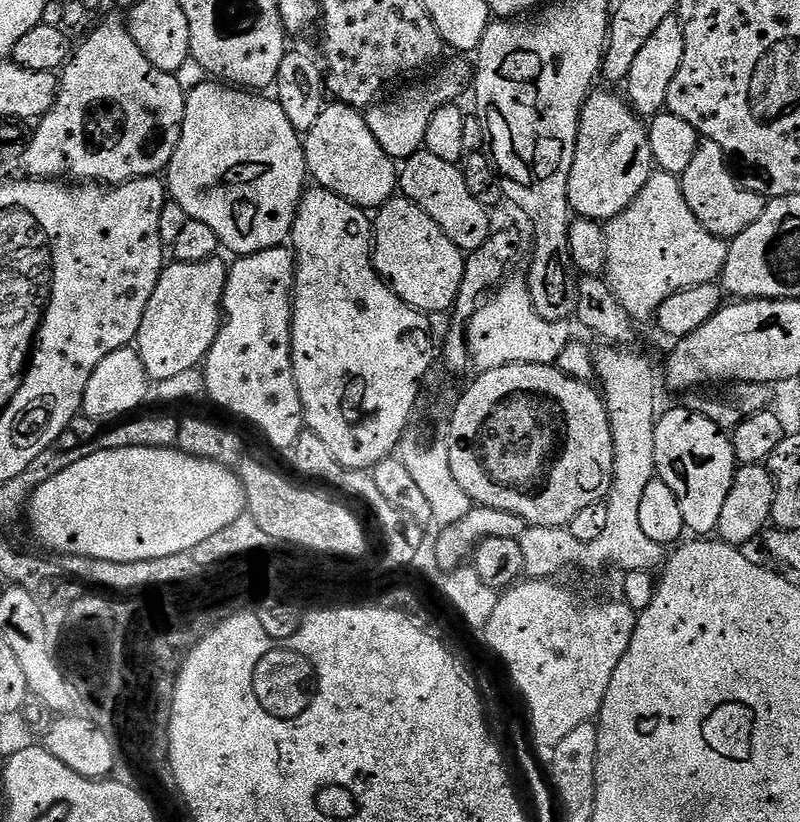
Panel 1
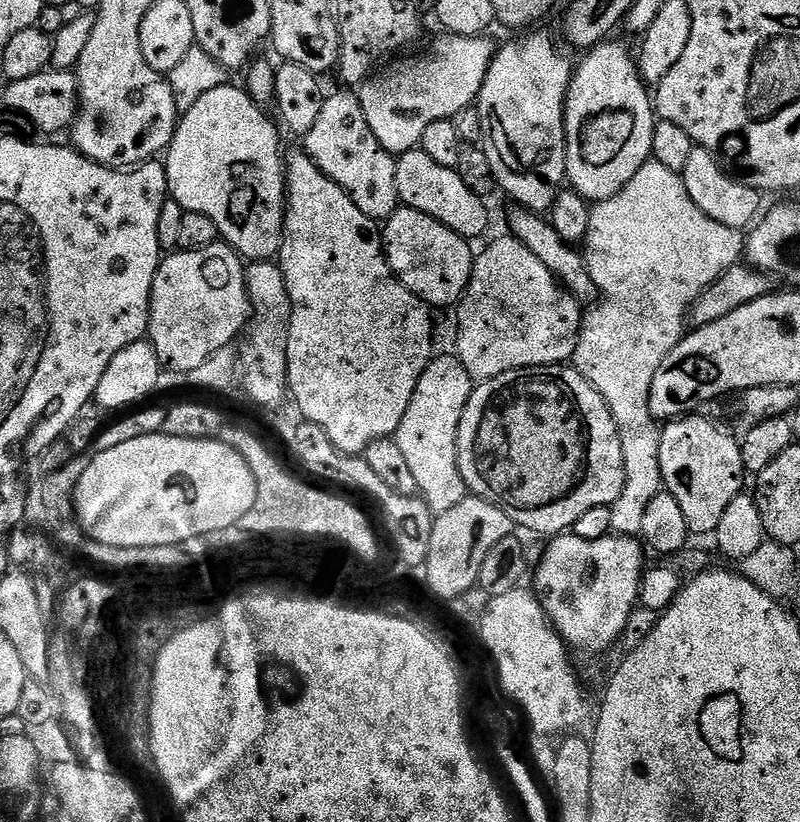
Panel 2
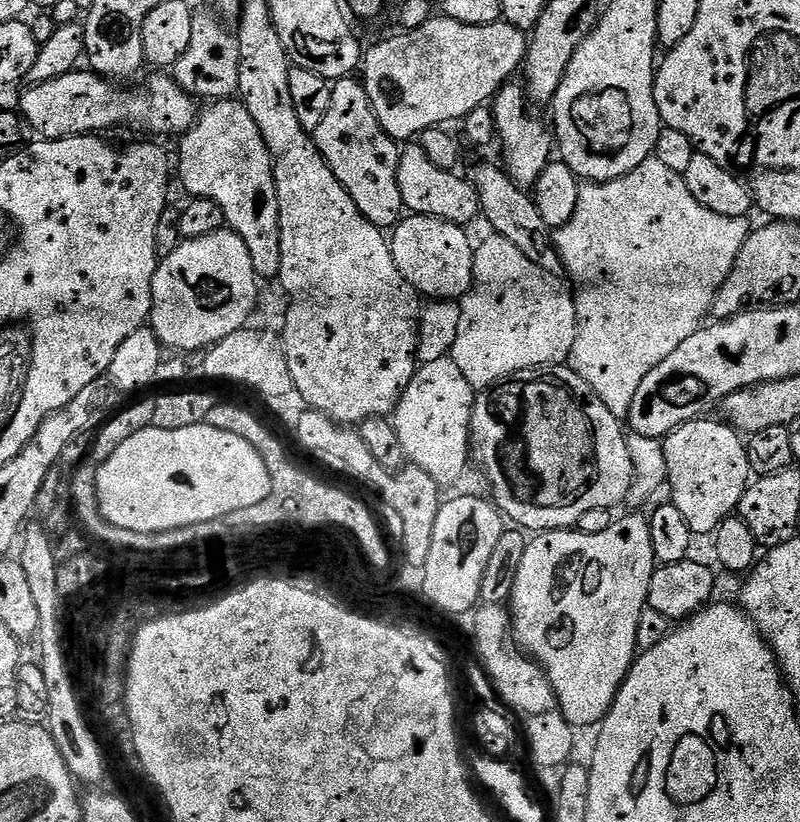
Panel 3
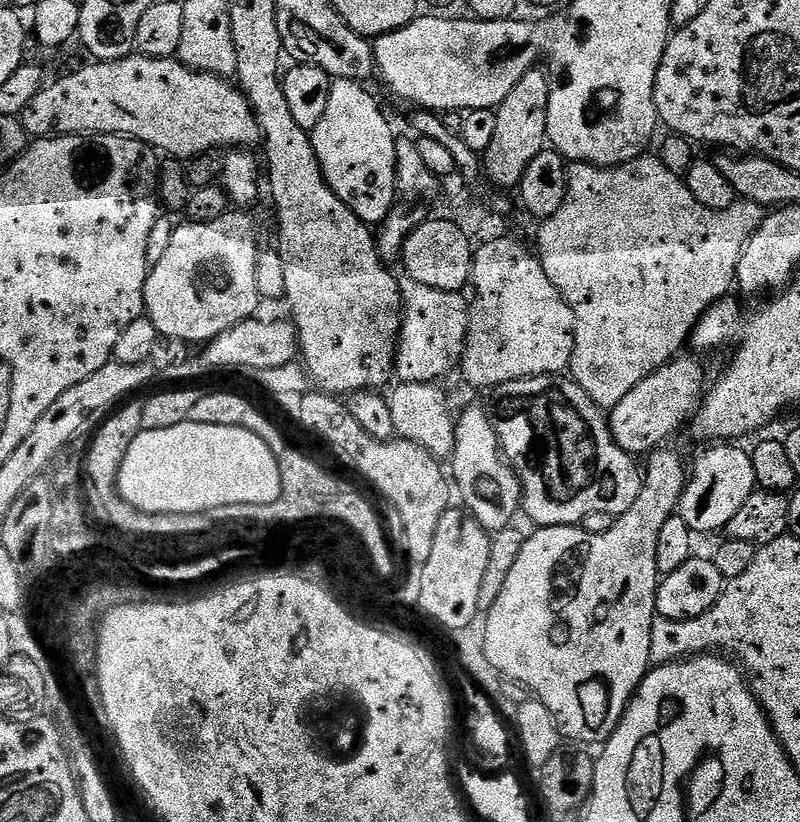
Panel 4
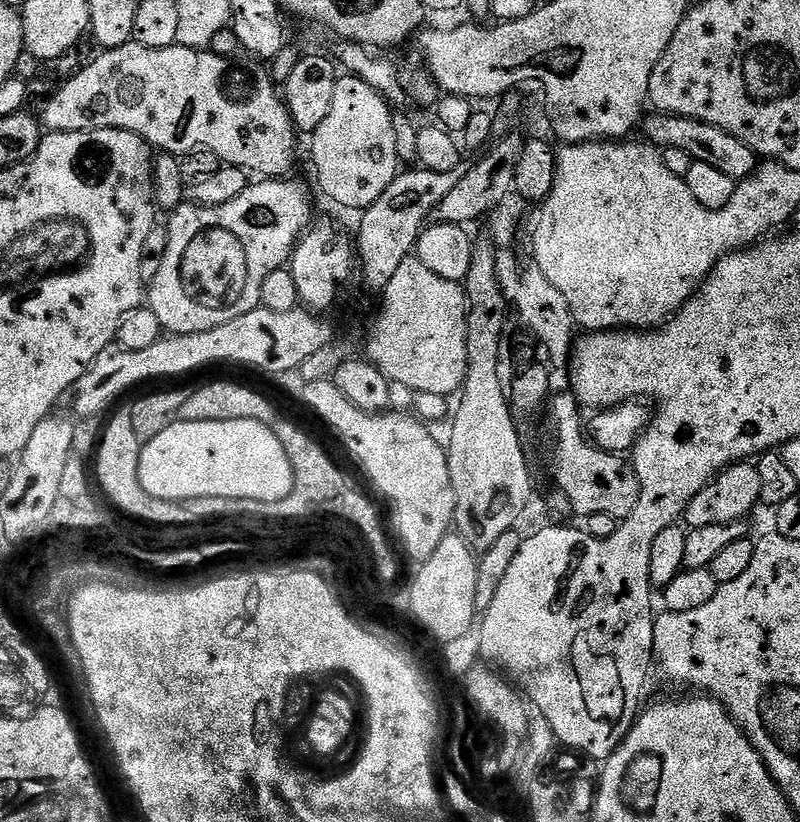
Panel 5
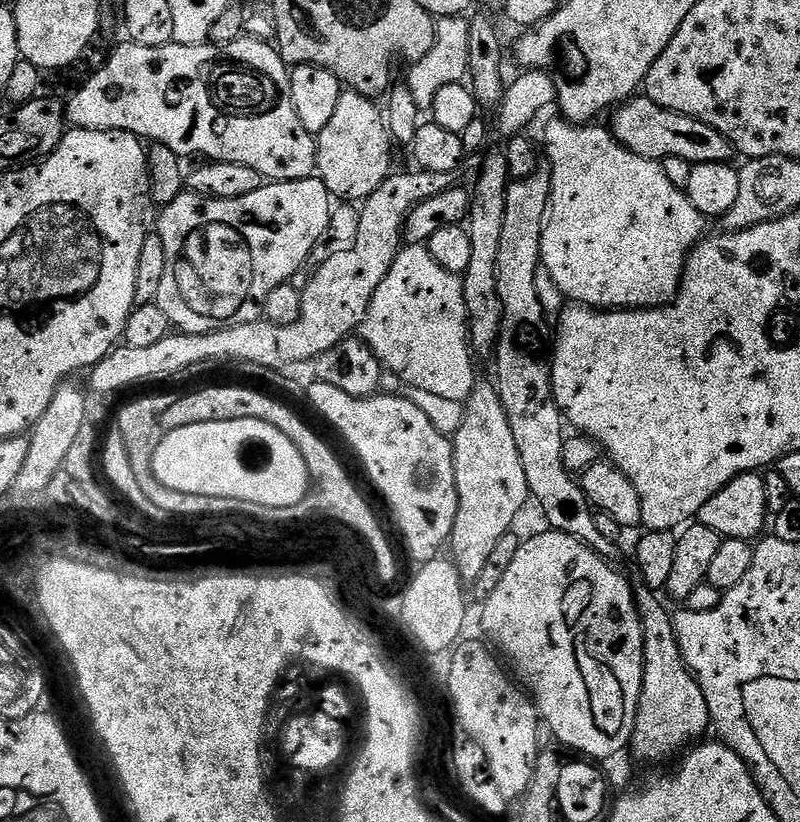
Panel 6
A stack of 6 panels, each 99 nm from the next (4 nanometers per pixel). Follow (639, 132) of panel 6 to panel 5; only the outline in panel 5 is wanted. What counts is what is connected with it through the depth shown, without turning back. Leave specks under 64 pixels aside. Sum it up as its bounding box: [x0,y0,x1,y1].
[643,114,758,182]

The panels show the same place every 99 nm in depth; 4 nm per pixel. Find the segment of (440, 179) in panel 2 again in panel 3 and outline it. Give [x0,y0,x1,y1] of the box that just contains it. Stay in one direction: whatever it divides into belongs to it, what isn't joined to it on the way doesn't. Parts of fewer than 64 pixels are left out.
[398,142,481,226]

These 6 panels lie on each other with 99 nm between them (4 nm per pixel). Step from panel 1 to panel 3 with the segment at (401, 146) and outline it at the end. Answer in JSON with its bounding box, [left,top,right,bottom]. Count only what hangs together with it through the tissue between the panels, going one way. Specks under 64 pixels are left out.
[362,14,529,142]

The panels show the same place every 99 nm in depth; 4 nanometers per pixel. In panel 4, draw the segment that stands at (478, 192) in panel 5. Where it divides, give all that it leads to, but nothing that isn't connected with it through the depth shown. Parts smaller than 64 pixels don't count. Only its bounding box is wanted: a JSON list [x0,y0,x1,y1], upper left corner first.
[482,66,550,189]

